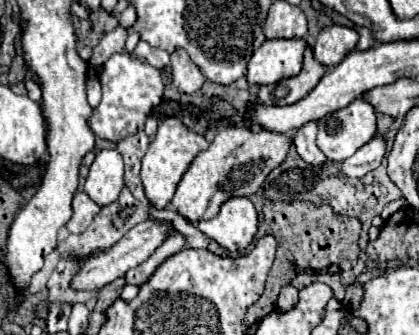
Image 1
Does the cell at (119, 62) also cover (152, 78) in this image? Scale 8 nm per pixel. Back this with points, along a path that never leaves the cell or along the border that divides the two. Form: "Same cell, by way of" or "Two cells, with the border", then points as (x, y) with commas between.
Same cell, by way of (129, 69)

